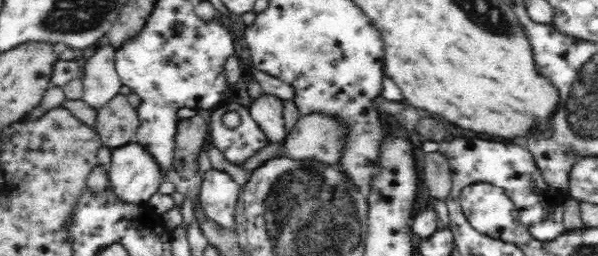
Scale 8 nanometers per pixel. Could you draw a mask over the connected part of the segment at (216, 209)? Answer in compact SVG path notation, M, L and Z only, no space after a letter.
M216 168L203 174L198 203L208 221L222 228L234 227L234 211L241 188L224 170Z

